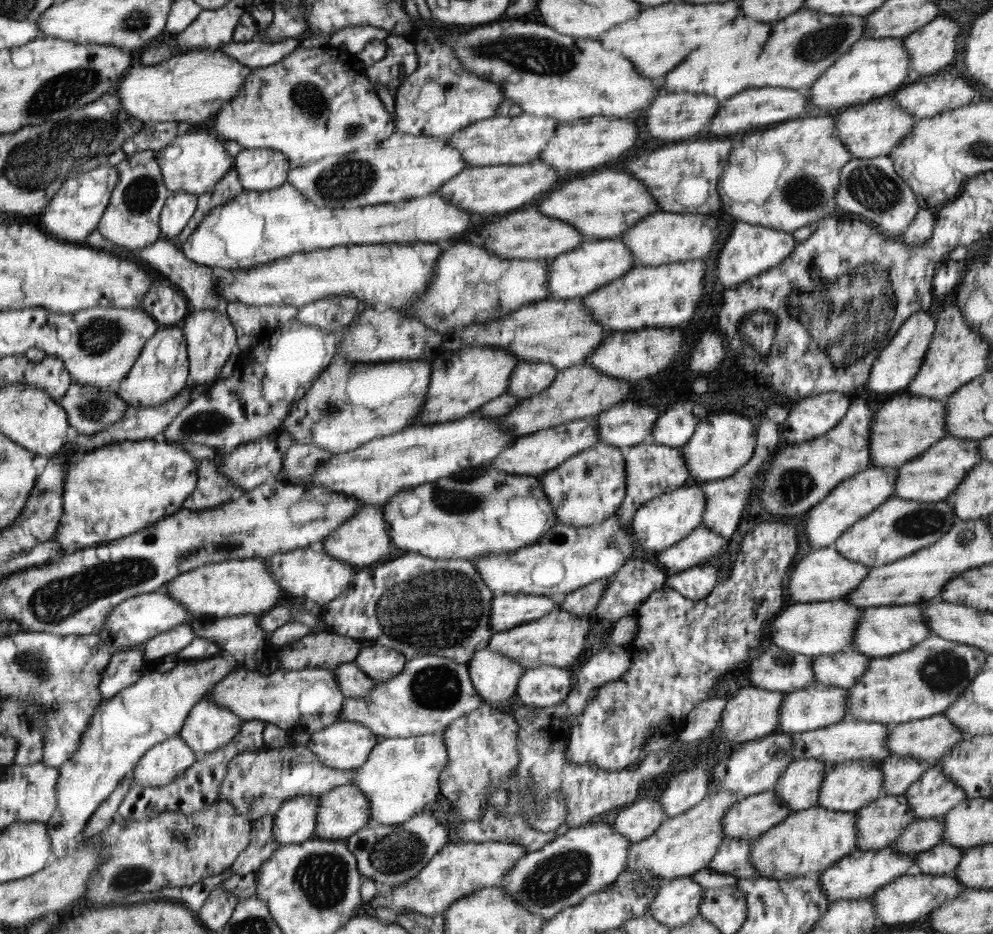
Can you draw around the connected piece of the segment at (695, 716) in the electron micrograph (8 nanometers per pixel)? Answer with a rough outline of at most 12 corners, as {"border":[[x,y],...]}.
{"border":[[703,700],[687,716],[678,738],[706,738],[718,726],[726,700]]}

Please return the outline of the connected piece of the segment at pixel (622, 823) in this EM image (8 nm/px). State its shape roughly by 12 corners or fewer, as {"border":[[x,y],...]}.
{"border":[[635,801],[612,828],[631,843],[652,837],[667,817],[658,801]]}

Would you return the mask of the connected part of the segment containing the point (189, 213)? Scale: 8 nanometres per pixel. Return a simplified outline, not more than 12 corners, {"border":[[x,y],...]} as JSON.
{"border":[[173,191],[161,212],[170,240],[188,230],[197,195]]}

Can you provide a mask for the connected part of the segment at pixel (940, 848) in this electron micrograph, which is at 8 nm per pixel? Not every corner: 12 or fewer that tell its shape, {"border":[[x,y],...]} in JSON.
{"border":[[939,843],[916,855],[921,872],[953,875],[962,847]]}

